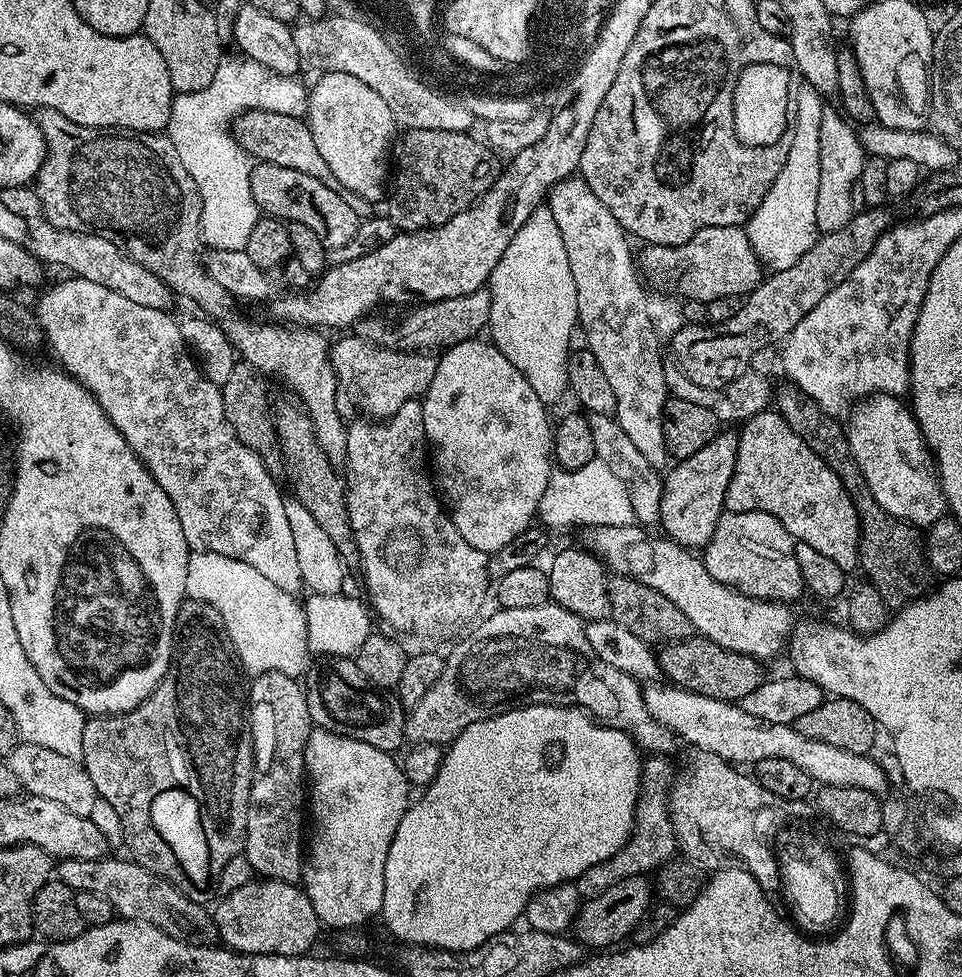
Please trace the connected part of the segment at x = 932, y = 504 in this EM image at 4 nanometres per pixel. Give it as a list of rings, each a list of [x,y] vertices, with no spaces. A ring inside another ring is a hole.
[[[879,394],[861,399],[854,410],[847,413],[846,431],[850,442],[850,454],[854,454],[862,470],[866,486],[870,486],[870,494],[874,494],[874,502],[878,502],[878,506],[882,506],[886,514],[903,520],[917,530],[928,529],[934,522],[938,522],[938,518],[946,514],[944,492],[940,489],[940,478],[934,467],[932,454],[924,441],[924,435],[920,432],[918,422],[912,416],[911,407],[903,399]]]

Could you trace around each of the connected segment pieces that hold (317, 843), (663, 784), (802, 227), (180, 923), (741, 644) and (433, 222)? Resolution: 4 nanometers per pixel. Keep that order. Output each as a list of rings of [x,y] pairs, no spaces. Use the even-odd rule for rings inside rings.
[[[313,727],[310,738],[306,742],[306,754],[304,755],[304,771],[307,783],[310,785],[310,824],[312,822],[316,829],[310,832],[310,843],[306,848],[306,859],[302,873],[302,887],[313,903],[314,913],[317,915],[321,925],[332,927],[332,930],[343,930],[346,928],[360,928],[367,920],[372,920],[381,915],[380,907],[384,901],[384,875],[386,874],[386,854],[390,854],[390,842],[394,842],[394,834],[398,830],[398,822],[402,822],[404,811],[410,803],[408,788],[410,782],[404,777],[404,769],[399,763],[396,764],[391,755],[374,746],[370,746],[361,740],[355,740],[349,736],[343,736],[337,732],[331,732],[325,728]]]
[[[652,754],[643,761],[640,797],[636,803],[636,822],[632,825],[632,837],[624,843],[622,850],[618,850],[618,854],[598,866],[590,866],[590,870],[586,870],[575,880],[581,897],[602,894],[602,890],[610,890],[610,886],[626,882],[626,878],[655,873],[677,855],[678,845],[672,825],[672,813],[668,811],[668,793],[672,790],[674,772],[672,776],[672,764],[668,760],[671,759],[667,755]]]
[[[802,82],[798,86],[794,102],[794,142],[790,142],[786,166],[782,166],[778,178],[774,178],[774,186],[770,186],[766,198],[762,198],[758,210],[754,210],[746,225],[750,246],[769,273],[794,266],[794,262],[798,262],[798,258],[802,258],[802,254],[806,254],[806,250],[810,250],[810,246],[814,246],[818,239],[814,209],[817,207],[818,193],[819,130],[824,109],[820,100],[821,93],[809,84]]]
[[[70,858],[69,860],[60,860],[55,865],[54,872],[58,879],[66,882],[66,886],[70,886],[75,893],[93,892],[94,894],[102,894],[102,898],[106,898],[106,902],[110,902],[112,911],[117,917],[126,920],[136,920],[140,924],[149,924],[158,930],[162,930],[167,936],[172,936],[176,940],[204,942],[207,941],[204,939],[208,935],[213,935],[213,913],[205,905],[190,903],[188,895],[177,884],[171,884],[166,877],[146,870],[131,858],[123,858],[124,860],[112,859]]]
[[[627,524],[626,526],[598,526],[583,529],[582,541],[583,547],[592,555],[604,561],[607,571],[617,576],[632,576],[642,586],[650,586],[650,590],[658,590],[686,618],[690,618],[693,629],[705,640],[714,642],[726,650],[734,650],[738,654],[753,656],[755,660],[768,662],[771,656],[776,656],[780,651],[785,651],[794,629],[792,622],[792,612],[787,603],[774,600],[759,600],[750,598],[746,594],[734,591],[730,586],[718,582],[718,578],[710,578],[706,570],[703,559],[695,551],[686,549],[680,544],[675,544],[673,540],[665,538],[663,535],[651,536],[649,529],[636,524]]]
[[[410,129],[403,135],[404,137],[401,135],[398,140],[400,165],[395,165],[394,175],[390,180],[392,197],[388,196],[386,200],[386,203],[388,202],[386,215],[399,231],[421,232],[427,228],[437,228],[450,222],[454,214],[464,211],[469,204],[476,203],[481,196],[486,195],[502,171],[502,160],[499,160],[501,157],[497,149],[489,146],[483,139],[482,141],[475,140],[472,137],[474,135],[468,132]]]

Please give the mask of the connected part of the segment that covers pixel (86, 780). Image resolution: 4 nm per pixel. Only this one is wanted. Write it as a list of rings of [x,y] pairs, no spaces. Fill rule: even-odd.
[[[23,742],[16,745],[13,752],[7,753],[6,759],[10,770],[18,774],[21,789],[28,796],[50,798],[50,802],[58,802],[79,816],[91,816],[96,801],[96,787],[90,782],[90,774],[83,763],[74,758],[66,758],[66,754],[58,754],[54,750],[46,750],[46,746],[34,746]]]

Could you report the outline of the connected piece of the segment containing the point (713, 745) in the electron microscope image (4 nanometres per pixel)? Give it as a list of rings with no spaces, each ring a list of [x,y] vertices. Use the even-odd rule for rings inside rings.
[[[660,682],[645,683],[642,691],[646,710],[650,710],[658,723],[670,729],[683,743],[685,740],[693,744],[693,749],[712,752],[733,766],[755,766],[762,762],[762,758],[786,758],[786,762],[802,766],[802,770],[806,770],[806,774],[810,774],[813,781],[821,785],[858,786],[862,790],[880,794],[888,784],[883,766],[872,760],[871,755],[850,754],[848,750],[838,750],[836,746],[811,740],[798,734],[795,726],[790,724],[762,722],[762,718],[754,718],[754,714],[743,712],[739,703],[706,698],[668,682],[664,682],[664,685],[660,685]]]

